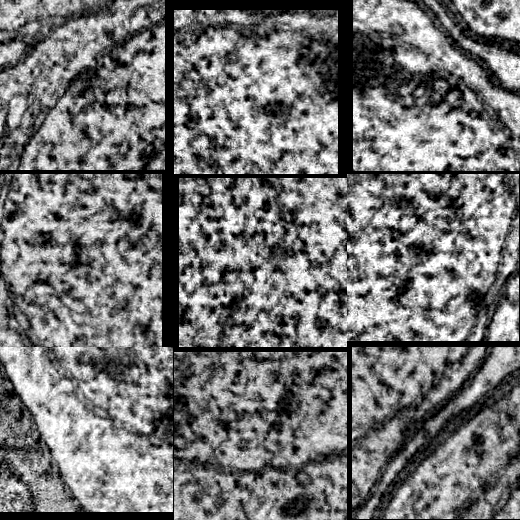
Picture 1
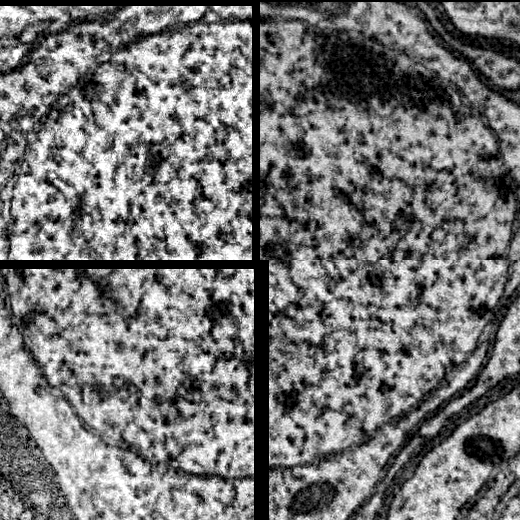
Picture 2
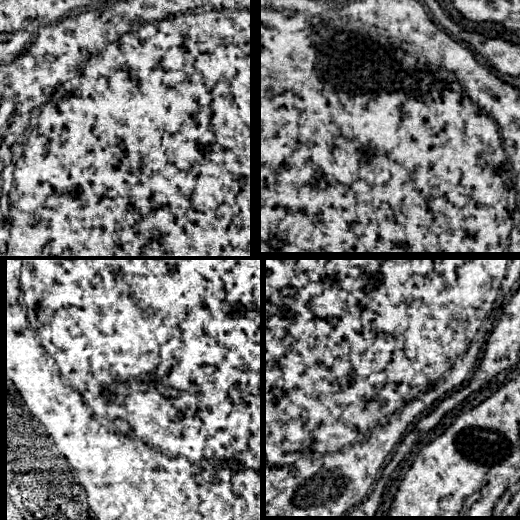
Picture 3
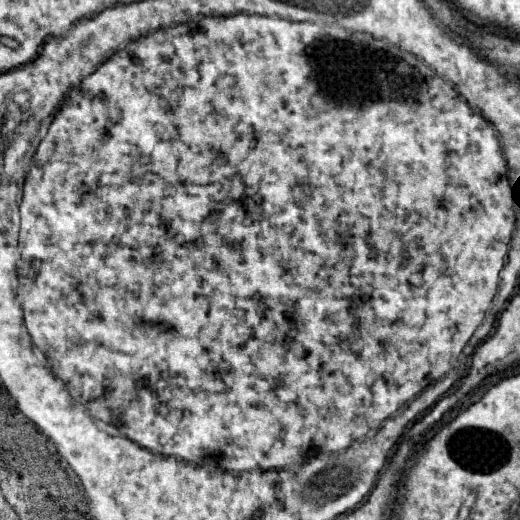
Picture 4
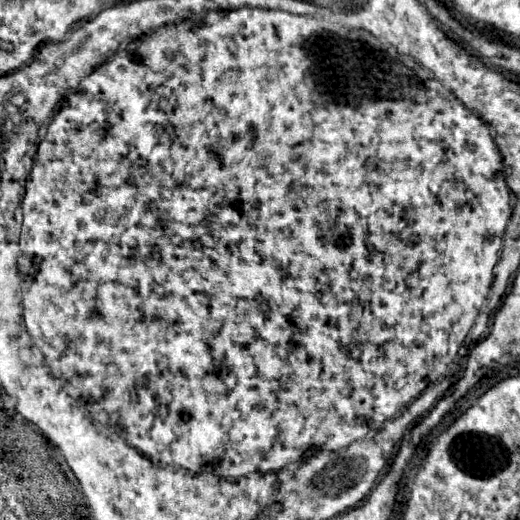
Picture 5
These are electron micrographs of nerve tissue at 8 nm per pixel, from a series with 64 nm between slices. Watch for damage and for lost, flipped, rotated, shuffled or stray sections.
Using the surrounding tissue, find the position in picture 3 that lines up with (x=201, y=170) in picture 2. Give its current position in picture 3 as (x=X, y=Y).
(x=199, y=159)

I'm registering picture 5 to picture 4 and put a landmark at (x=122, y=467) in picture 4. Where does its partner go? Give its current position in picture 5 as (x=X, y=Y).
(x=120, y=473)

